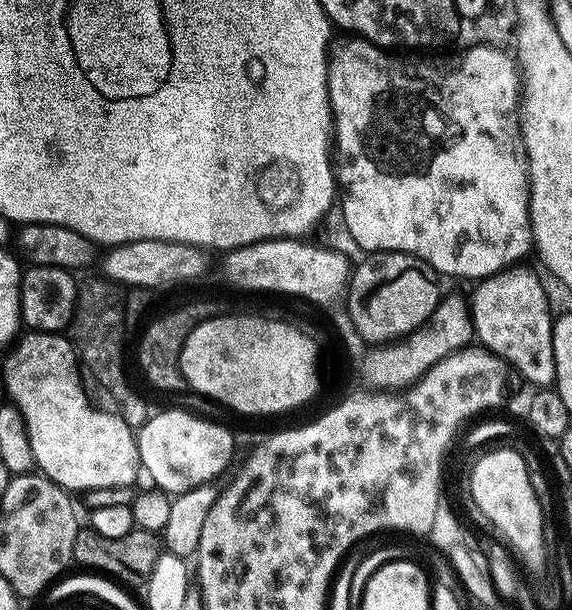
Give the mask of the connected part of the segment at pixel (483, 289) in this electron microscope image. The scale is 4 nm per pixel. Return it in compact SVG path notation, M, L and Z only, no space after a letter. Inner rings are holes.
M512 267L502 273L484 277L469 293L471 322L475 325L478 344L497 354L531 387L555 384L556 366L553 347L553 312L547 302L547 289L531 269Z

